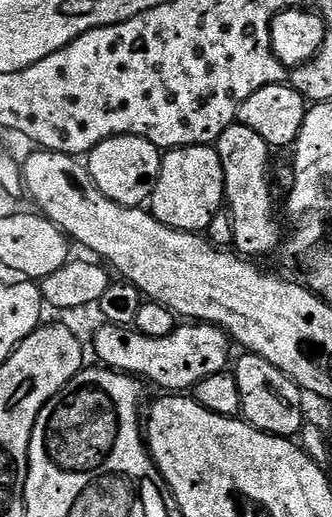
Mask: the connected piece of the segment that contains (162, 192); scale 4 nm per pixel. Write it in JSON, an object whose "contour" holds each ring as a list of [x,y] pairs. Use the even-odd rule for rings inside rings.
{"contour":[[[216,146],[175,147],[162,154],[159,177],[151,196],[151,210],[163,225],[180,231],[205,233],[225,202],[225,174]]]}

